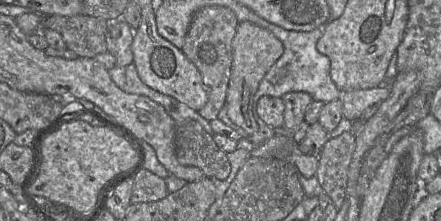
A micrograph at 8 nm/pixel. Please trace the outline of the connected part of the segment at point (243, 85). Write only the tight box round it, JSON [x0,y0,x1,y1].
[226,22,283,135]

